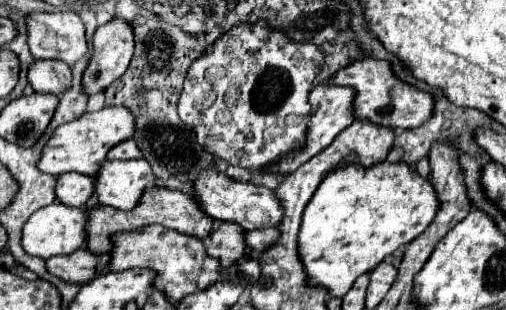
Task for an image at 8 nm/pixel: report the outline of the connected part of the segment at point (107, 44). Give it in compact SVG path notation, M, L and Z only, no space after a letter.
M112 19L96 29L94 51L84 71L86 93L104 91L128 69L134 53L134 29L126 19Z

